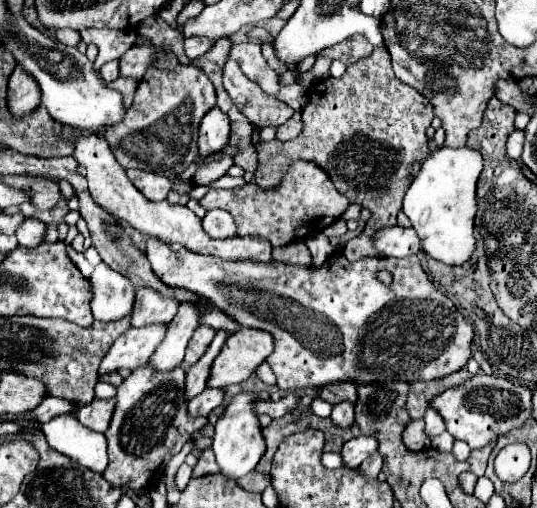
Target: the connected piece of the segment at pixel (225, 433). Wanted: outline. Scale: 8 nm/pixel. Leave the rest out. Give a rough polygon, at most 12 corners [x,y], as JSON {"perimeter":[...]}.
{"perimeter":[[240,393],[216,423],[220,473],[238,481],[264,453],[252,399]]}

